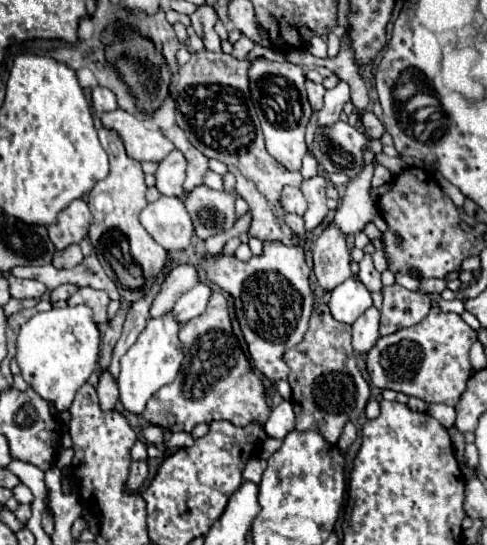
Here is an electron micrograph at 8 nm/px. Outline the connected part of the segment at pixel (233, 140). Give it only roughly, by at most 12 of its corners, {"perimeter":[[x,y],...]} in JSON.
{"perimeter":[[207,49],[179,67],[177,125],[223,161],[249,235],[293,243],[277,203],[301,185],[267,157],[249,69]]}

